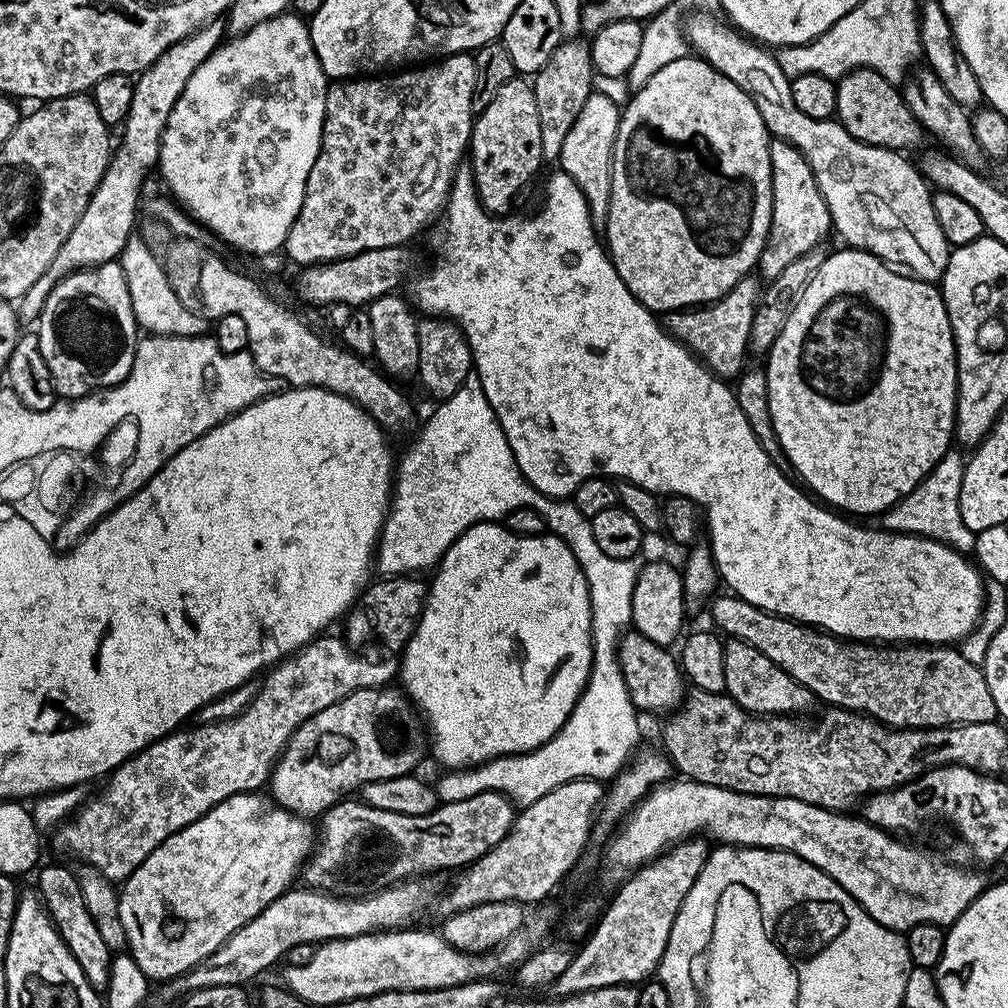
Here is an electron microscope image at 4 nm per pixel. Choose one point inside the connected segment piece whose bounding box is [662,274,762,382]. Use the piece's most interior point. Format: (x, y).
(718, 334)

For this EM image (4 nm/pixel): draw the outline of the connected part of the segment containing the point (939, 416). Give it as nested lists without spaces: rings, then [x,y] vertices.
[[[844,246],[841,249],[841,252],[829,251],[822,266],[818,266],[818,274],[814,274],[814,278],[810,278],[810,286],[802,290],[798,306],[794,306],[790,318],[786,318],[782,334],[778,334],[772,351],[767,353],[770,418],[774,422],[778,442],[782,442],[782,450],[791,471],[797,472],[795,475],[803,481],[809,493],[815,494],[825,505],[841,513],[851,514],[856,518],[879,517],[906,494],[910,494],[910,490],[917,488],[928,477],[932,467],[953,447],[956,430],[956,343],[952,337],[944,297],[935,283],[905,274],[879,260],[874,254],[861,252],[858,248]]]

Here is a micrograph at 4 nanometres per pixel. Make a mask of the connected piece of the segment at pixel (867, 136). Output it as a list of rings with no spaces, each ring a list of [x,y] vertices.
[[[855,68],[836,81],[836,115],[851,136],[879,148],[909,150],[922,137],[920,124],[906,106],[901,89],[873,68]]]

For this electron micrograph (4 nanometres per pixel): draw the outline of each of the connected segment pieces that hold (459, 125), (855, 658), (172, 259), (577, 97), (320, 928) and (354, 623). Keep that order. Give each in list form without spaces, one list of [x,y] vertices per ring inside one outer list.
[[[456,52],[453,56],[445,56],[435,62],[425,63],[423,66],[412,66],[407,70],[397,71],[395,74],[365,74],[359,78],[349,78],[329,83],[328,93],[326,94],[326,118],[324,119],[318,158],[314,158],[310,178],[306,178],[306,190],[302,198],[302,206],[298,210],[298,218],[294,218],[294,222],[290,226],[283,247],[283,251],[288,252],[289,258],[294,263],[300,264],[299,266],[329,264],[332,260],[357,256],[366,250],[407,245],[409,243],[407,240],[414,239],[424,227],[427,229],[443,213],[448,202],[448,193],[452,191],[452,179],[456,169],[460,167],[465,159],[472,139],[475,65],[475,55]]]
[[[731,594],[717,595],[711,601],[712,620],[717,624],[715,627],[719,629],[725,637],[741,640],[750,646],[754,646],[754,650],[762,650],[762,654],[766,654],[766,658],[770,658],[770,662],[774,662],[774,666],[778,666],[782,670],[789,672],[796,681],[804,688],[812,691],[813,697],[817,701],[825,700],[825,705],[833,708],[844,708],[847,712],[863,712],[864,715],[873,717],[880,721],[881,724],[887,724],[889,728],[947,728],[957,724],[973,724],[974,722],[990,722],[996,720],[996,707],[994,706],[994,697],[990,695],[990,686],[986,686],[986,678],[984,677],[984,669],[979,663],[971,664],[956,646],[877,646],[872,642],[853,642],[850,640],[842,640],[839,636],[832,636],[829,632],[821,632],[818,628],[813,628],[807,624],[797,624],[794,620],[788,620],[785,616],[775,616],[773,612],[763,612],[758,606],[754,606],[750,602],[746,602],[741,596]]]
[[[188,237],[172,240],[168,250],[162,254],[162,263],[179,300],[208,322],[215,322],[227,314],[238,314],[238,318],[243,318],[250,333],[247,351],[251,352],[256,367],[264,375],[277,381],[285,380],[285,385],[294,388],[325,388],[334,394],[342,394],[366,410],[366,414],[370,414],[370,418],[374,418],[374,422],[378,422],[380,429],[389,437],[404,436],[412,427],[417,427],[415,406],[373,363],[353,355],[338,344],[336,346],[323,340],[290,309],[271,300],[262,285],[214,255],[203,241]]]
[[[584,38],[561,39],[554,54],[550,54],[546,66],[542,66],[542,70],[535,73],[531,86],[534,98],[538,102],[538,122],[542,133],[544,160],[559,161],[562,144],[566,142],[566,134],[570,134],[570,126],[574,126],[582,105],[594,91],[594,69],[589,41]]]
[[[409,878],[392,884],[381,892],[366,896],[333,896],[307,886],[293,887],[283,892],[266,910],[262,910],[246,926],[234,930],[230,938],[214,954],[210,954],[192,971],[175,980],[161,983],[160,996],[164,1000],[179,1001],[189,992],[210,986],[248,986],[255,976],[272,968],[291,948],[299,944],[319,945],[325,940],[349,940],[351,936],[367,936],[381,930],[404,930],[420,916],[420,907],[432,896],[429,881]]]
[[[416,574],[379,579],[373,579],[365,587],[359,601],[348,609],[342,620],[342,636],[357,650],[363,649],[363,644],[370,643],[375,636],[385,636],[390,647],[402,650],[408,645],[408,639],[420,621],[420,610],[424,607],[424,599],[428,597],[428,584],[420,581],[421,577]]]

